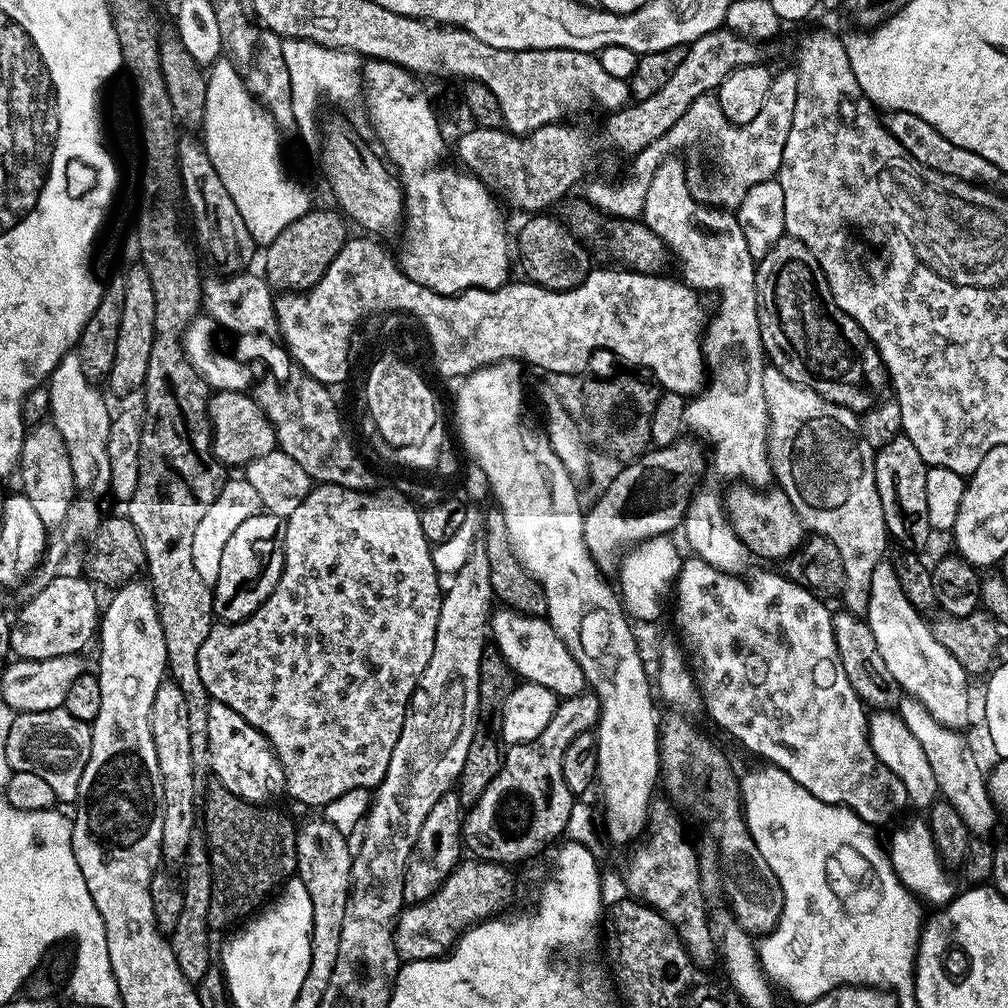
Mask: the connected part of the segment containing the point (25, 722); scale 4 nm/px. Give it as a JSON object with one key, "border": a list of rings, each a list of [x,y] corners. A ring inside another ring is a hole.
{"border":[[[63,708],[42,710],[41,712],[21,712],[16,715],[10,726],[10,734],[6,734],[6,758],[12,772],[29,772],[38,774],[54,790],[57,801],[75,801],[78,794],[78,782],[82,782],[82,770],[86,770],[86,762],[90,758],[90,742],[92,726],[86,722],[78,722],[74,714]]]}

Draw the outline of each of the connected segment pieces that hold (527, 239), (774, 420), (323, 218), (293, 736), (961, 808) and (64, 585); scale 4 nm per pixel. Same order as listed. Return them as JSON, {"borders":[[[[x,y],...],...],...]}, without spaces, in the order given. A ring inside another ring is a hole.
{"borders":[[[[532,214],[527,217],[528,221],[520,228],[520,256],[518,252],[518,264],[524,267],[524,272],[529,281],[538,286],[542,286],[546,290],[554,290],[555,292],[565,292],[571,288],[577,288],[588,273],[594,267],[594,261],[588,257],[585,241],[581,240],[579,236],[569,230],[568,225],[564,223],[563,219],[556,220],[552,214]]],[[[771,366],[764,370],[762,394],[766,394],[768,461],[772,463],[775,483],[786,494],[786,498],[790,498],[805,529],[817,536],[825,536],[834,542],[834,546],[838,546],[838,554],[842,554],[842,566],[846,570],[843,607],[857,614],[867,613],[870,578],[885,559],[884,551],[890,545],[890,537],[888,527],[884,525],[882,502],[878,498],[878,486],[874,478],[874,449],[862,438],[857,413],[827,401],[805,384],[786,378],[786,374]]],[[[335,207],[332,208],[324,208],[321,212],[310,210],[302,214],[302,218],[290,222],[290,226],[286,226],[286,230],[282,230],[282,234],[278,234],[278,238],[274,238],[274,242],[263,249],[262,272],[273,289],[307,292],[324,277],[330,262],[334,262],[350,239],[349,221]]],[[[317,483],[306,494],[306,498],[302,498],[294,514],[286,517],[284,569],[282,578],[278,578],[278,586],[274,586],[273,596],[266,598],[258,611],[237,624],[217,623],[210,634],[206,634],[202,650],[198,650],[198,674],[202,674],[202,682],[209,697],[230,706],[234,714],[242,714],[242,718],[246,718],[250,726],[257,728],[272,743],[272,751],[279,758],[280,768],[285,774],[286,792],[298,803],[309,804],[312,808],[317,807],[316,809],[334,802],[334,798],[342,798],[346,790],[374,790],[382,782],[386,766],[390,766],[390,754],[394,754],[398,734],[402,734],[408,703],[412,701],[412,691],[416,689],[416,684],[430,662],[430,654],[434,654],[442,584],[440,588],[438,573],[431,560],[432,548],[422,532],[419,511],[412,504],[392,496],[383,496],[380,490]]],[[[904,698],[899,701],[898,714],[902,718],[902,722],[906,722],[906,730],[910,730],[910,734],[914,734],[918,746],[922,746],[922,751],[926,754],[927,761],[930,762],[930,770],[934,770],[934,782],[938,782],[939,795],[942,799],[950,806],[954,806],[954,810],[958,810],[958,814],[962,814],[962,822],[966,822],[969,833],[973,837],[991,837],[991,832],[995,830],[996,824],[992,821],[994,805],[988,796],[986,772],[985,769],[980,769],[980,760],[976,757],[975,750],[968,745],[967,738],[963,736],[965,733],[942,726],[942,722],[938,722],[938,718],[934,718],[920,702],[911,698]]],[[[56,575],[44,588],[35,589],[34,595],[24,604],[24,609],[11,621],[8,630],[8,647],[17,660],[45,660],[83,653],[88,643],[93,643],[98,632],[98,621],[102,615],[101,601],[96,601],[97,589],[91,579],[80,576]]]]}

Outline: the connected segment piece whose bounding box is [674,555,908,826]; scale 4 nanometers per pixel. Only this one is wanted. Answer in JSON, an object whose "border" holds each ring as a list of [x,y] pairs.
{"border":[[[693,555],[692,560],[685,559],[680,565],[680,574],[674,580],[674,597],[676,596],[676,624],[684,631],[686,639],[692,643],[696,651],[696,660],[700,663],[701,672],[698,672],[698,687],[702,697],[703,707],[708,708],[708,716],[724,732],[729,732],[742,747],[756,756],[761,756],[761,761],[767,762],[771,767],[780,768],[798,786],[802,786],[814,798],[818,798],[823,804],[839,804],[841,808],[848,808],[854,814],[858,814],[867,824],[879,826],[891,818],[895,812],[900,812],[908,804],[906,786],[898,782],[898,778],[886,767],[874,754],[874,750],[868,741],[868,719],[866,717],[866,705],[864,701],[854,694],[854,686],[850,686],[850,678],[846,678],[846,670],[838,658],[838,646],[834,642],[834,626],[832,625],[833,609],[828,609],[823,599],[816,596],[810,590],[798,586],[789,580],[787,575],[776,572],[760,572],[747,584],[740,580],[739,575],[724,572],[721,568],[715,568],[702,559]]]}

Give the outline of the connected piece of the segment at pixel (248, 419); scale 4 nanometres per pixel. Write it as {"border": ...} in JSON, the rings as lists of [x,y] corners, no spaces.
{"border":[[[213,391],[208,397],[208,423],[212,429],[212,453],[217,460],[225,466],[240,464],[247,466],[254,462],[254,458],[262,458],[262,454],[270,454],[277,451],[276,432],[272,428],[272,423],[264,414],[264,409],[260,407],[255,399],[251,400],[247,391]]]}

